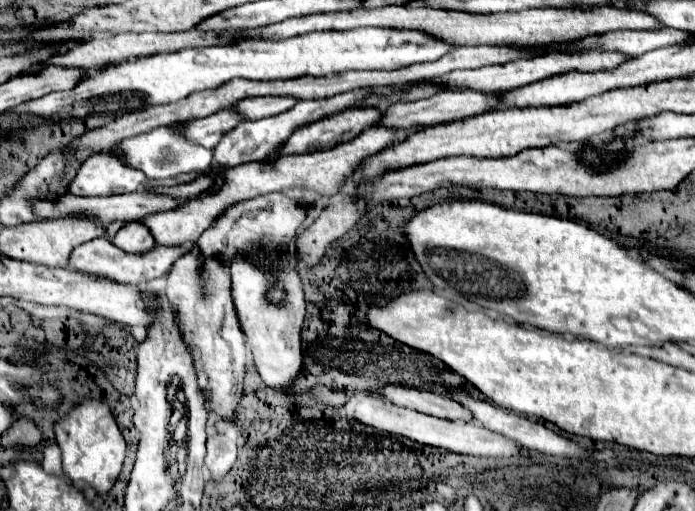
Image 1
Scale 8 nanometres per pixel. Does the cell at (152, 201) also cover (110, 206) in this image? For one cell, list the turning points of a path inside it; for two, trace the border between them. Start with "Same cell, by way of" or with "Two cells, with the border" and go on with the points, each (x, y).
Same cell, by way of (131, 201)

